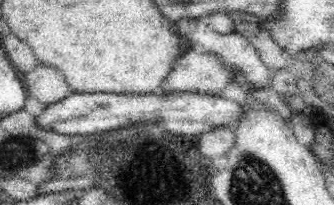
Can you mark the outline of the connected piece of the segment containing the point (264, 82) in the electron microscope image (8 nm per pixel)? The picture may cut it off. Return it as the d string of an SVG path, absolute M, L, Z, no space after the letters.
M199 16L199 18L191 18L177 24L176 30L179 34L185 35L191 42L191 49L196 53L213 53L221 56L225 63L233 66L241 71L241 82L253 89L264 90L270 89L268 76L273 72L266 67L261 61L258 52L247 42L247 40L236 32L221 35L212 30L208 24L208 16Z

